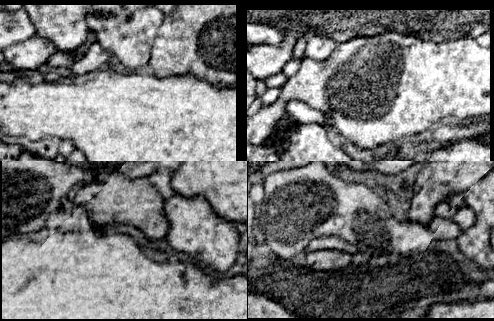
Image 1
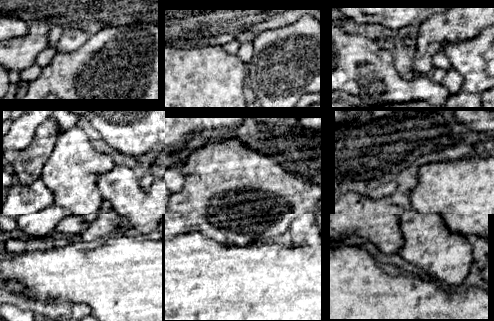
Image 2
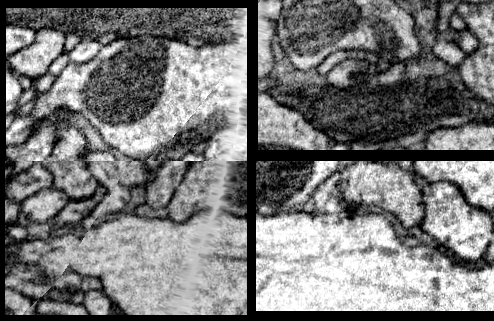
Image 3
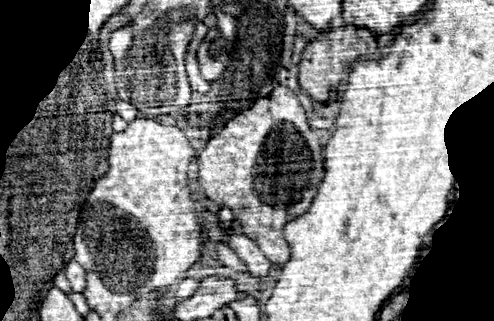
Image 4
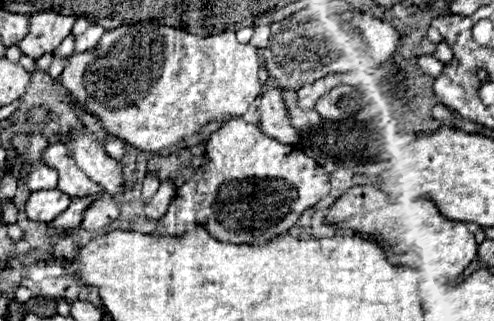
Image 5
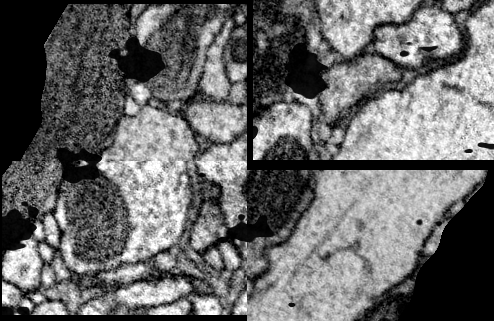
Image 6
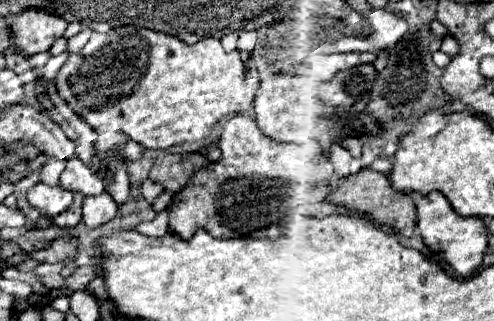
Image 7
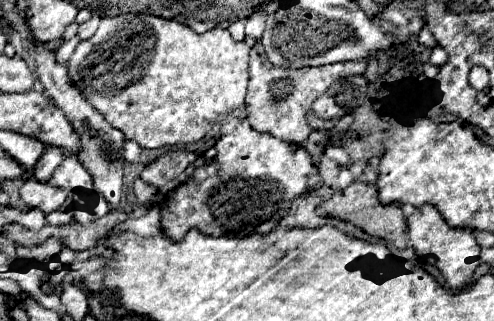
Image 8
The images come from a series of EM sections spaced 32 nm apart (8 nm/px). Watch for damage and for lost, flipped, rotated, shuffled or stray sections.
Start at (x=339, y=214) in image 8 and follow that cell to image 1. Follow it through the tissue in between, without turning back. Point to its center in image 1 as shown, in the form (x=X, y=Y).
(x=110, y=199)

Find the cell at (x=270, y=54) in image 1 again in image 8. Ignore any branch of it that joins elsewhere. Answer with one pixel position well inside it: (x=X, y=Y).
(x=48, y=17)

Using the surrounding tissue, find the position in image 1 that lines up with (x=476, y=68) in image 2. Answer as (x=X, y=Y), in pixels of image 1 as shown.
(x=486, y=204)

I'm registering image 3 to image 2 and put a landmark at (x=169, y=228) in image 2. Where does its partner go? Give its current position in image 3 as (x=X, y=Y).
(x=187, y=208)

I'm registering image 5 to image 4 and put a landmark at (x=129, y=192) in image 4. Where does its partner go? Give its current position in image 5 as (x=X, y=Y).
(x=184, y=64)

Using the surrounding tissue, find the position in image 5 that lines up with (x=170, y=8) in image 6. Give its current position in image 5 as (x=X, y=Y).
(x=340, y=8)

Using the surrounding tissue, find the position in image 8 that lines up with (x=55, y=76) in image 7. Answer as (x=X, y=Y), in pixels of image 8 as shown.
(x=64, y=64)

